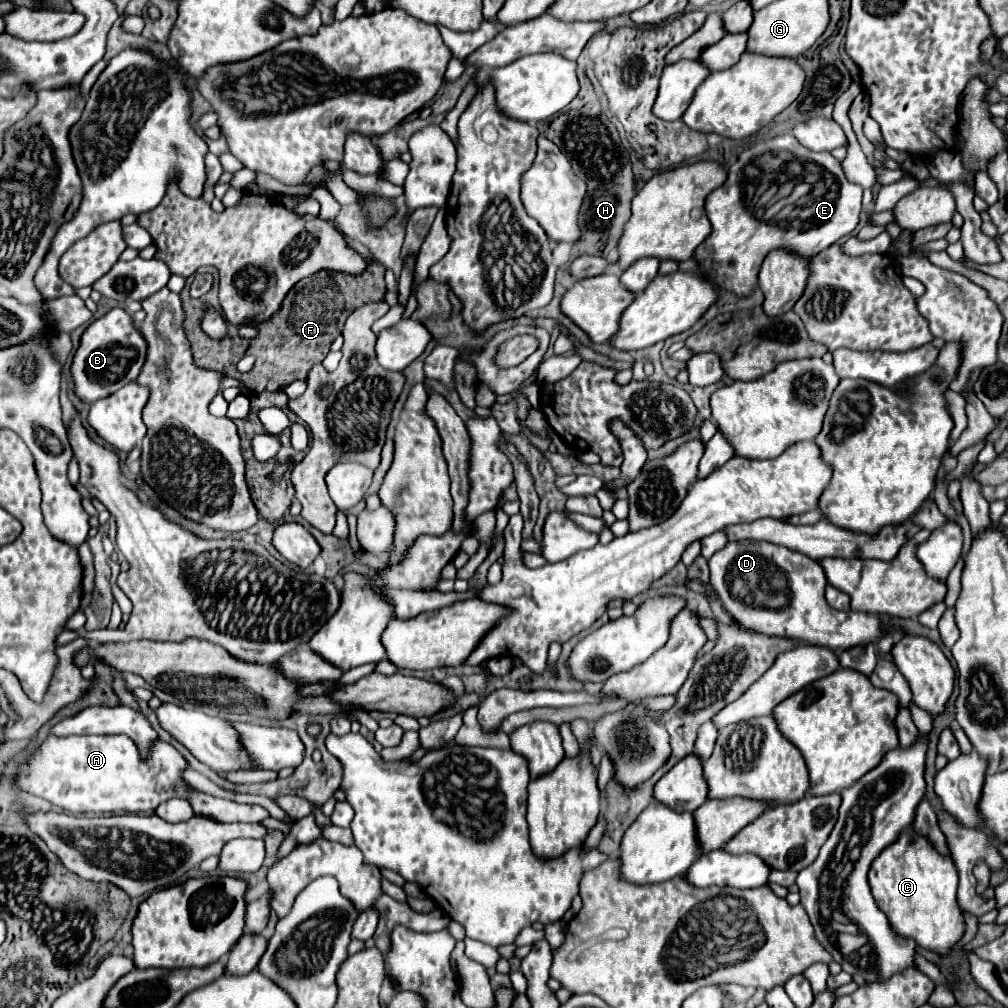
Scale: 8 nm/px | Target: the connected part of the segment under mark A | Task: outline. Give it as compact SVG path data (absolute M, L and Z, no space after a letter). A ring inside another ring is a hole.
M48 736L48 740L40 746L40 750L28 760L28 764L20 770L18 786L30 794L50 800L52 804L68 810L68 812L154 812L162 802L170 798L186 798L198 816L206 816L218 822L260 822L270 814L262 806L254 804L236 804L230 800L216 798L202 790L192 788L184 778L184 770L190 764L186 758L168 742L156 742L148 760L142 760L136 744L128 736Z

